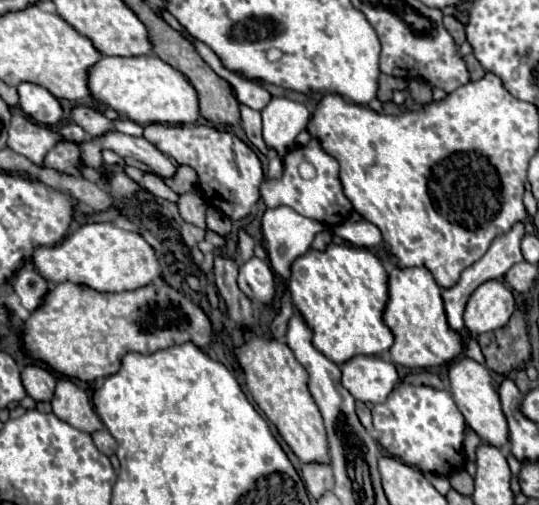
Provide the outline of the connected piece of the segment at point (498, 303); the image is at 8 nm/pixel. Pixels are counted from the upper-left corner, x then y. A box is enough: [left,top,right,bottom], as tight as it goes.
[465,279,515,335]

